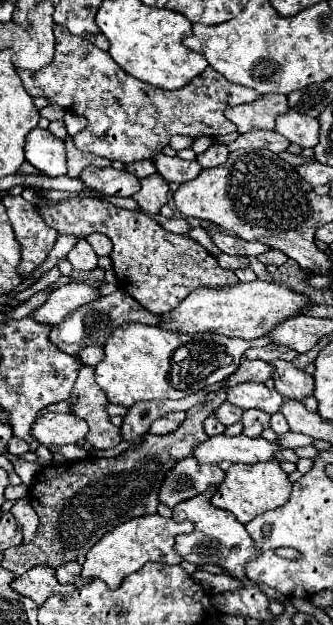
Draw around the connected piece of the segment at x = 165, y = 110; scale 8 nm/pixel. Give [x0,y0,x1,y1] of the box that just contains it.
[18,24,260,164]

